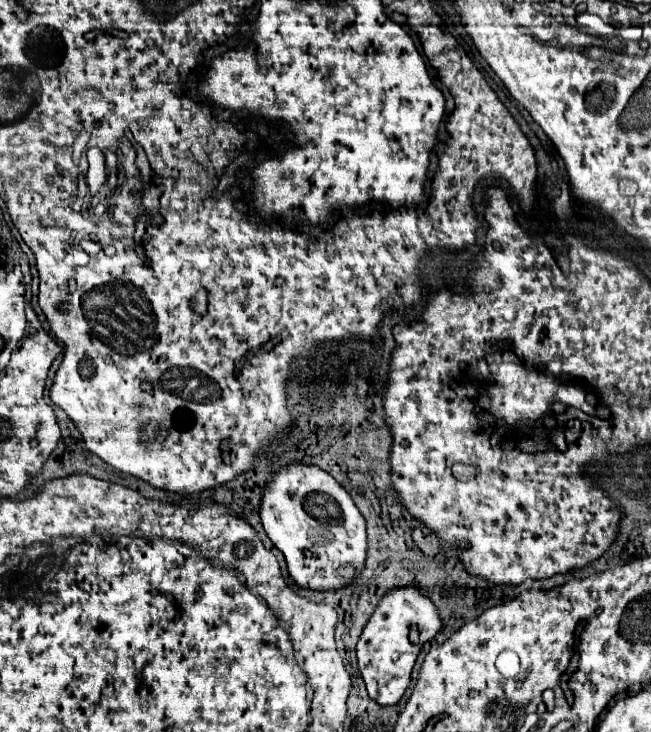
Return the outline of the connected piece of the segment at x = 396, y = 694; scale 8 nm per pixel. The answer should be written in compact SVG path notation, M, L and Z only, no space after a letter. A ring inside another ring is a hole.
M396 588L388 592L388 596L384 596L384 600L376 606L370 620L356 644L358 668L370 698L382 706L394 706L410 684L410 674L422 644L432 640L442 624L432 600L428 600L428 596L420 596L416 588ZM414 634L416 644L412 644Z

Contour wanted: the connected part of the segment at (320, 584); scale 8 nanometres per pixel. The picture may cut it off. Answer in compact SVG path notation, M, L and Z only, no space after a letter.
M316 464L282 466L264 486L262 526L284 554L292 580L300 588L336 590L352 584L366 560L366 522L350 494Z

